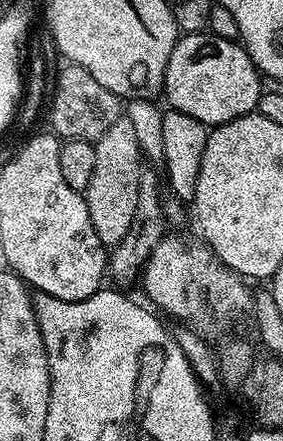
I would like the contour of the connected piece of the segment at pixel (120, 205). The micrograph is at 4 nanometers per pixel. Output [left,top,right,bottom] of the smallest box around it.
[85,116,145,248]

